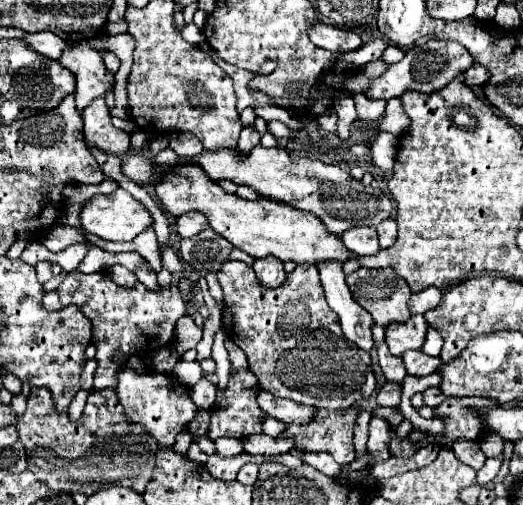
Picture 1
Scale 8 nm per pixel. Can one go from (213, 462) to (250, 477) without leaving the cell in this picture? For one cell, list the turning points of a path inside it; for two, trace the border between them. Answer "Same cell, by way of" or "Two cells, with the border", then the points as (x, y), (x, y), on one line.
Two cells, with the border (237, 481), (238, 472), (242, 469), (242, 466), (245, 466), (250, 462), (256, 461)

